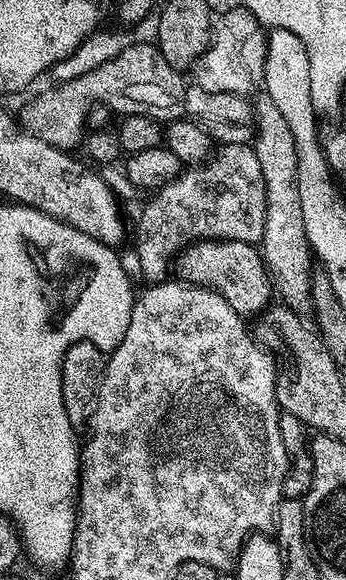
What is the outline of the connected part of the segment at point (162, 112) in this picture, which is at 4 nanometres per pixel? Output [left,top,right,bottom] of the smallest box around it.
[22,43,189,151]

